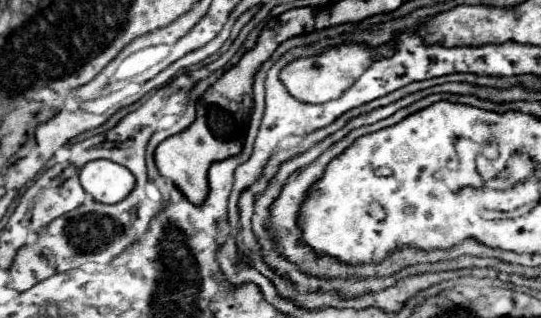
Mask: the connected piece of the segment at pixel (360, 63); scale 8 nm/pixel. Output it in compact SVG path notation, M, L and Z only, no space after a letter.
M344 44L338 48L330 48L320 56L294 60L280 72L280 80L284 82L284 86L288 88L288 92L294 98L298 98L302 102L310 102L310 104L324 104L328 100L338 98L344 90L348 90L354 84L354 80L370 66L370 62L374 58L376 58L374 50L370 50L366 46Z

